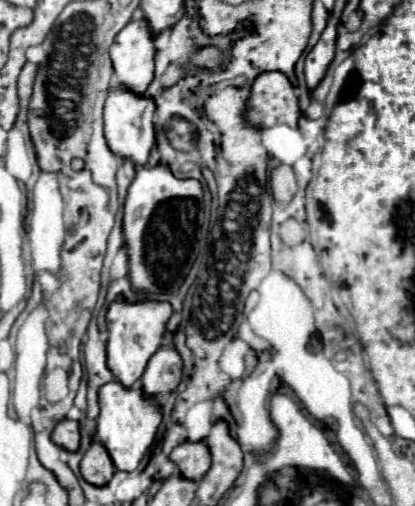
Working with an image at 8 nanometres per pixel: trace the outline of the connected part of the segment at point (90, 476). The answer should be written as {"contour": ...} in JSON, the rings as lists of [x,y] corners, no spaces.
{"contour":[[[94,440],[88,448],[88,452],[84,454],[84,458],[80,462],[80,472],[82,472],[84,480],[94,486],[104,486],[114,476],[116,466],[112,464],[108,450],[98,440]]]}

